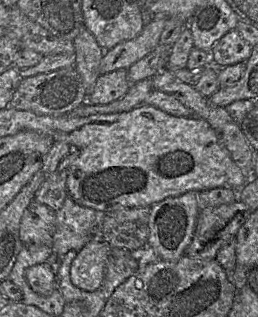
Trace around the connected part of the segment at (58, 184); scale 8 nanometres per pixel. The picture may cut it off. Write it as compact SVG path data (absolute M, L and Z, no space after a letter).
M70 146L68 154L61 160L56 170L43 182L33 200L54 211L59 210L68 196L66 185L68 170L77 156L78 149Z

